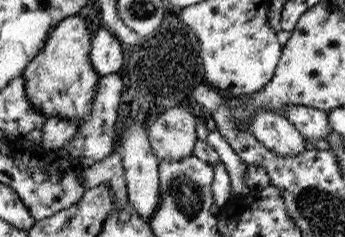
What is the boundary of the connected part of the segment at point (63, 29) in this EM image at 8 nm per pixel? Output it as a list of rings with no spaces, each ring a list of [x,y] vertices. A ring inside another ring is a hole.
[[[81,16],[65,18],[52,29],[44,49],[36,55],[21,76],[27,83],[29,101],[32,101],[33,107],[42,111],[47,119],[49,115],[60,115],[72,119],[77,125],[88,120],[100,82],[100,76],[93,68],[91,53],[92,35],[87,31],[87,23]]]

